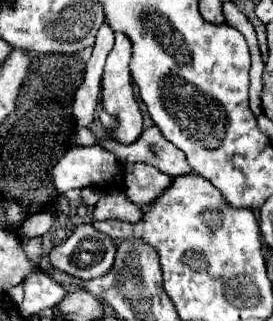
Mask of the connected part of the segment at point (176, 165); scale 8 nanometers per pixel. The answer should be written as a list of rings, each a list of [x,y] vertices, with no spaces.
[[[156,125],[144,129],[142,135],[130,145],[120,145],[114,141],[104,141],[104,145],[116,153],[120,163],[146,163],[170,177],[192,171],[184,153],[172,145]]]

